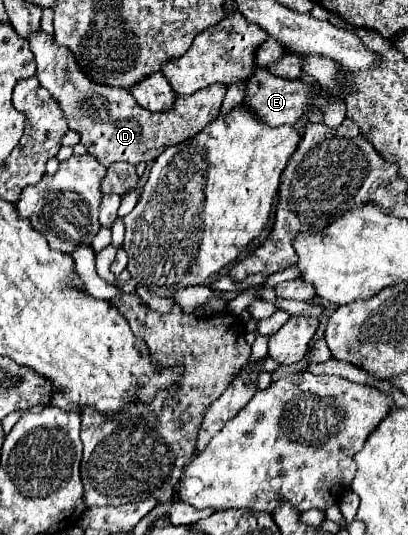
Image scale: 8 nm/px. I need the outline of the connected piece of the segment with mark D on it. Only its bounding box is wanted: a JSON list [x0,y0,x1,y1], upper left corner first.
[28,31,226,167]

